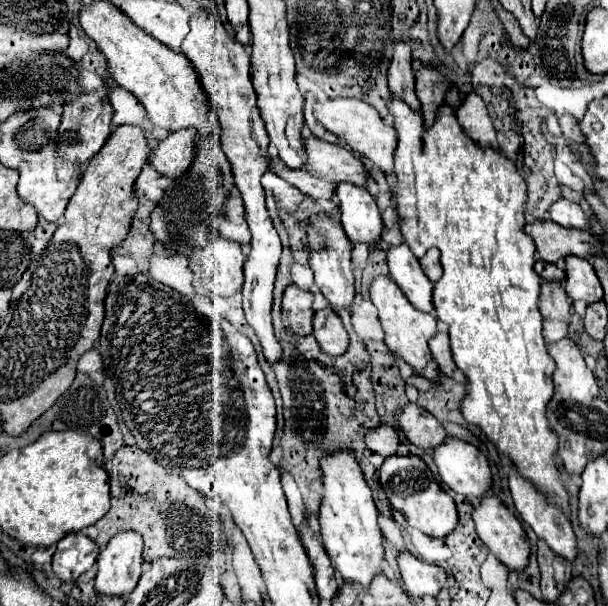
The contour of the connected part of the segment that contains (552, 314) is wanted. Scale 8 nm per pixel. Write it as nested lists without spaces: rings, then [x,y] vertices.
[[[542,281],[540,287],[540,313],[544,319],[560,319],[568,323],[570,319],[570,297],[566,295],[562,283],[558,281]]]

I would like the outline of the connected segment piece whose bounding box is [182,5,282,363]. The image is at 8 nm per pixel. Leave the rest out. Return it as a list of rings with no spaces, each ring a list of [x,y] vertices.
[[[208,5],[200,7],[192,19],[190,19],[190,33],[186,35],[182,43],[182,53],[190,59],[198,81],[202,89],[206,91],[208,99],[218,107],[220,111],[220,123],[222,123],[222,149],[226,153],[226,159],[230,161],[232,175],[236,181],[236,187],[240,189],[240,195],[244,199],[244,217],[250,227],[252,239],[250,239],[250,253],[244,263],[244,313],[250,327],[256,331],[264,355],[270,363],[280,359],[280,345],[276,343],[274,331],[272,331],[272,289],[274,289],[274,277],[276,267],[280,261],[280,237],[272,225],[272,219],[264,205],[264,187],[260,185],[260,177],[270,169],[270,157],[268,157],[268,133],[266,125],[260,117],[260,111],[256,107],[256,91],[252,87],[250,77],[250,53],[242,43],[228,37],[226,29],[216,29],[212,23],[212,13]]]

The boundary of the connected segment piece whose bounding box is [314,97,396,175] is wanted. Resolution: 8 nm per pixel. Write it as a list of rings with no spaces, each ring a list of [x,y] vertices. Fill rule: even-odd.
[[[334,97],[334,99],[316,103],[314,117],[320,125],[324,125],[328,131],[332,131],[340,141],[344,141],[354,153],[360,153],[362,157],[370,159],[376,167],[380,167],[384,173],[392,175],[396,131],[394,131],[394,127],[388,127],[382,121],[382,117],[376,113],[376,109],[372,105],[368,105],[360,99],[354,99],[354,97]]]

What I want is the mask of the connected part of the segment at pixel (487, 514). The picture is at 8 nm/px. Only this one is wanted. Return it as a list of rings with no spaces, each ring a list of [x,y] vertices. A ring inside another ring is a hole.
[[[494,495],[484,497],[476,511],[474,511],[474,523],[476,523],[476,533],[480,541],[510,569],[510,571],[524,571],[528,565],[530,557],[530,541],[522,529],[522,523],[502,505],[502,501]]]

